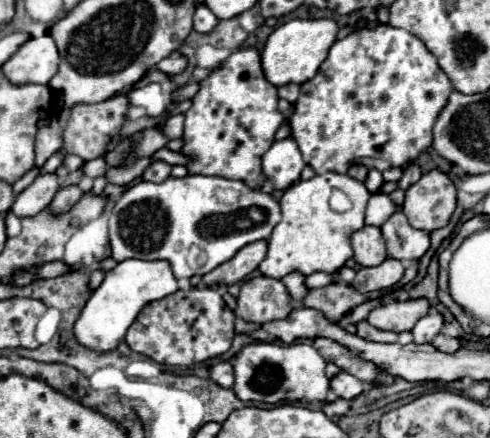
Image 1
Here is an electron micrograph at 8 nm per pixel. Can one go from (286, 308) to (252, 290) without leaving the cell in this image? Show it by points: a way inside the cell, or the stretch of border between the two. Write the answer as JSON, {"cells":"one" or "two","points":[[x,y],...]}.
{"cells":"one","points":[[278,298]]}

